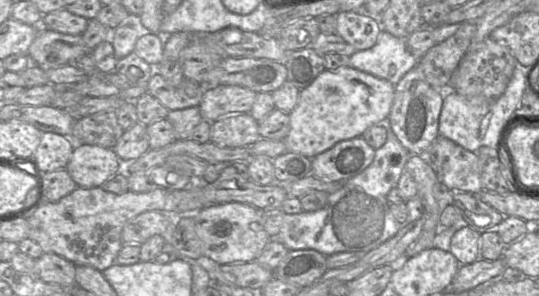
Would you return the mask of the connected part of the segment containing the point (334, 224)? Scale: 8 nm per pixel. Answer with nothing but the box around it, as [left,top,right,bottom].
[270,117,409,256]

